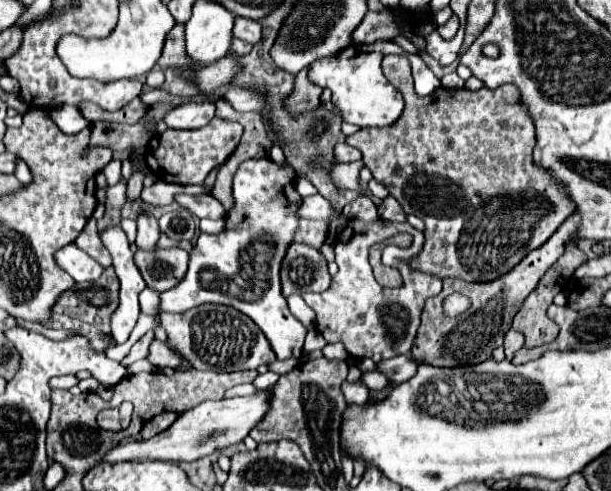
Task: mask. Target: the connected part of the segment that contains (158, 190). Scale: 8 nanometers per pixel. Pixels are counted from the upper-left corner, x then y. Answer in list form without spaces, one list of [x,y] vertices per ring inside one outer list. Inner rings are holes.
[[[157,180],[153,186],[143,188],[141,200],[149,206],[165,206],[173,202],[173,196],[177,192],[185,192],[185,194],[203,194],[203,186],[181,186],[181,184],[169,184],[165,180]]]

